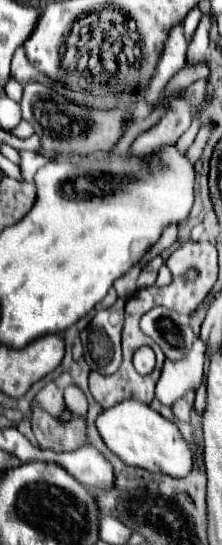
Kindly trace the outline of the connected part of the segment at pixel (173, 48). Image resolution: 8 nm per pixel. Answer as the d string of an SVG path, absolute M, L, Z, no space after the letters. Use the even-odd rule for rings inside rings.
M176 24L164 42L164 50L160 54L156 72L148 84L148 92L144 94L148 102L154 102L156 98L160 98L168 80L186 64L186 48L188 48L188 40L184 36L184 26Z

